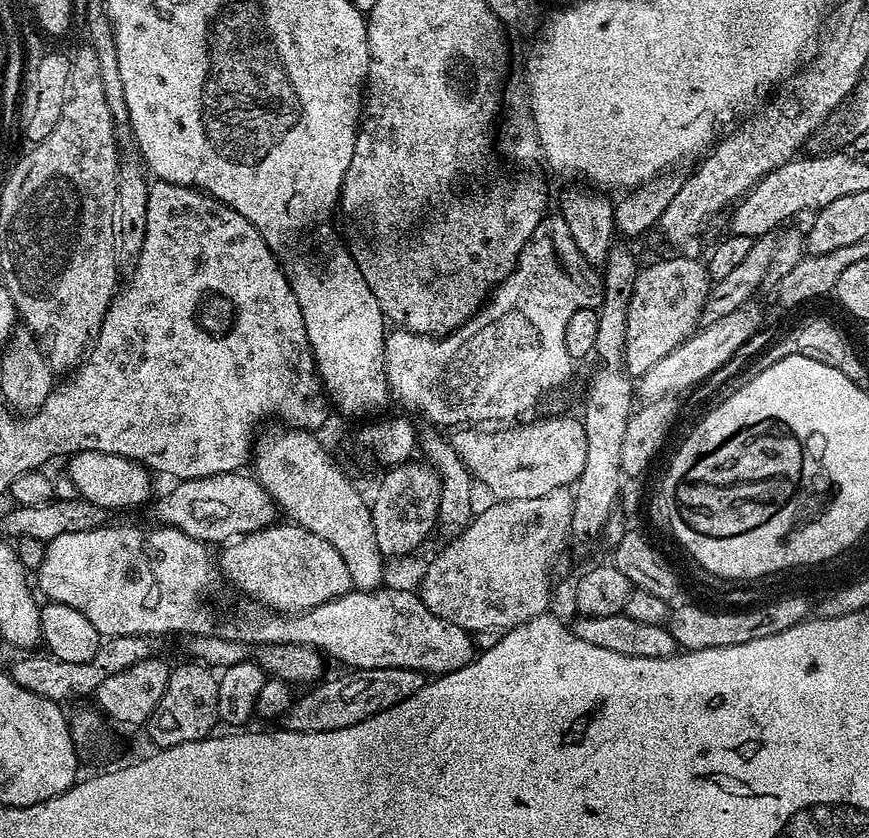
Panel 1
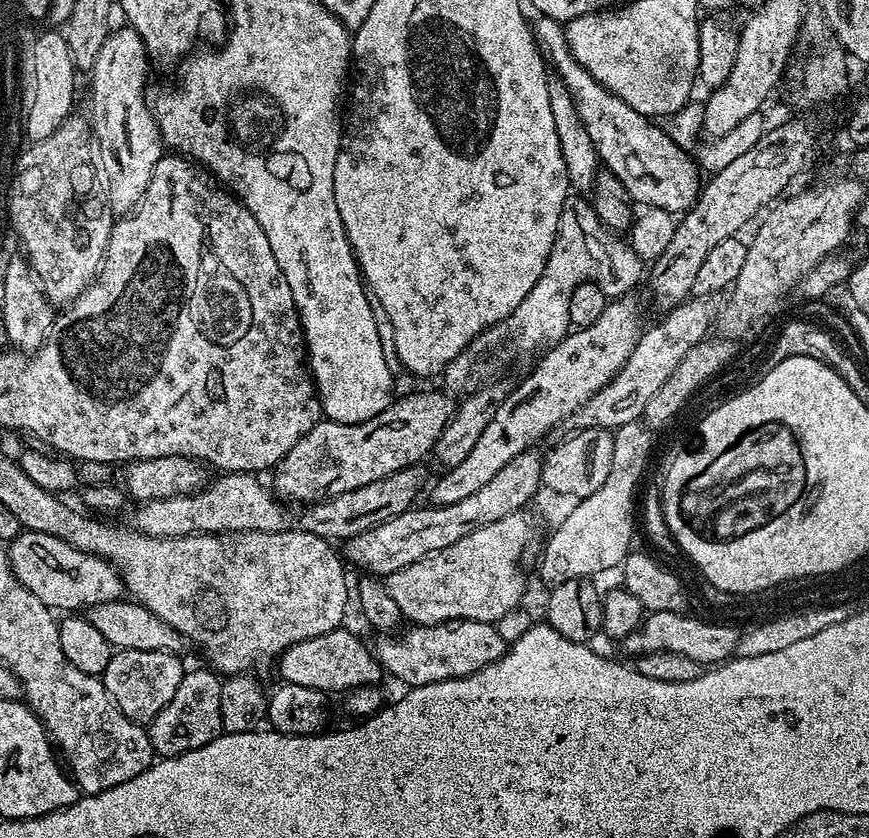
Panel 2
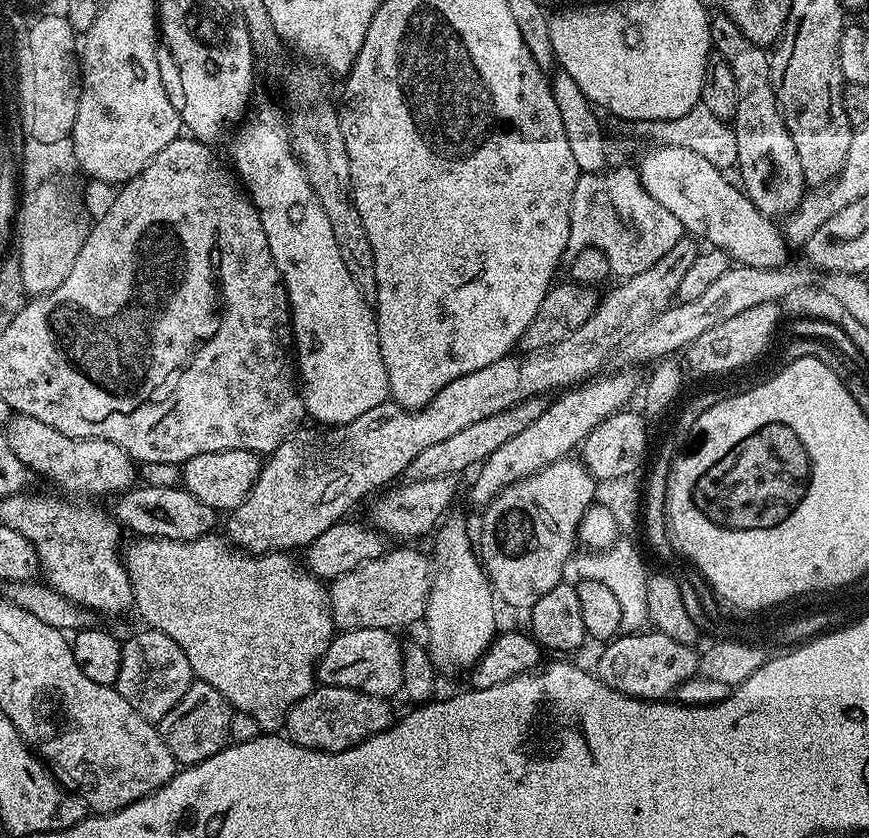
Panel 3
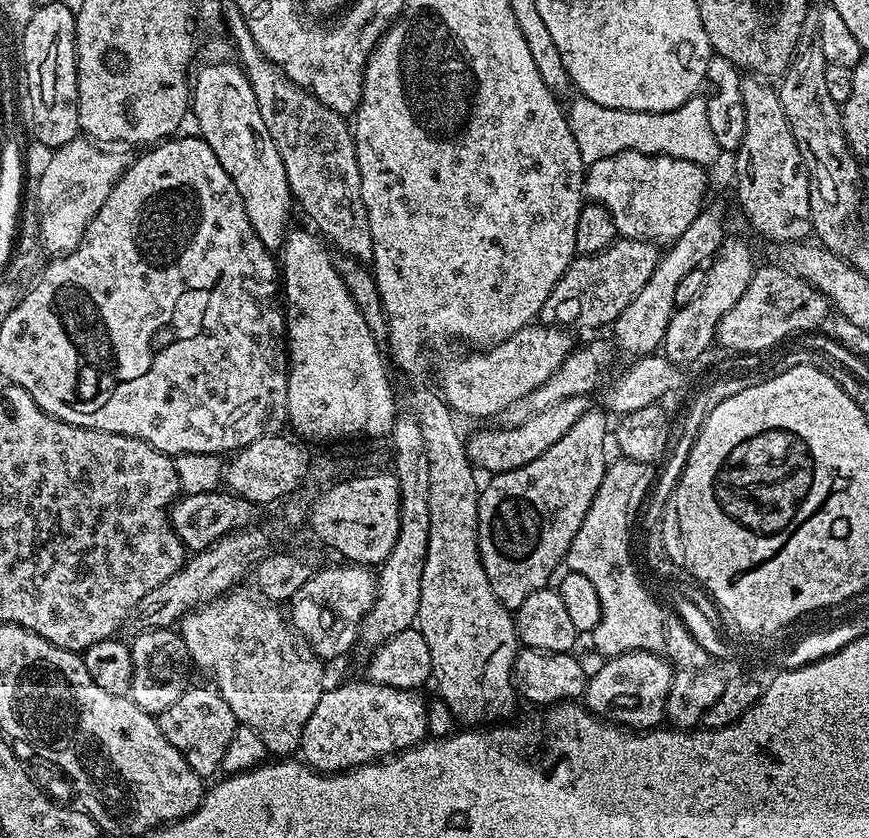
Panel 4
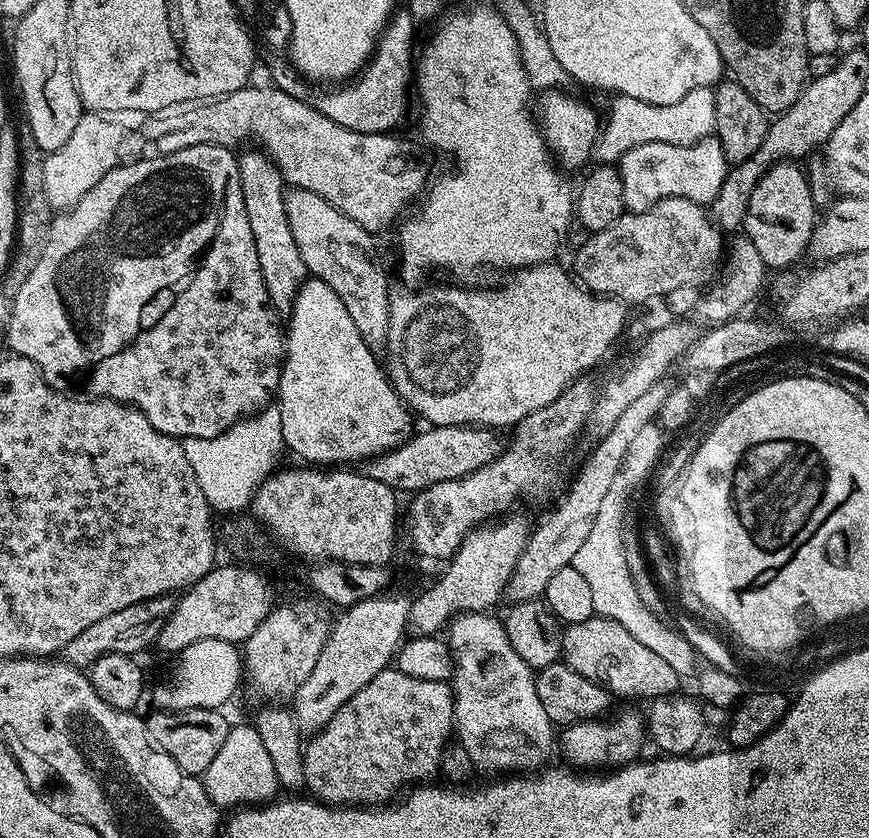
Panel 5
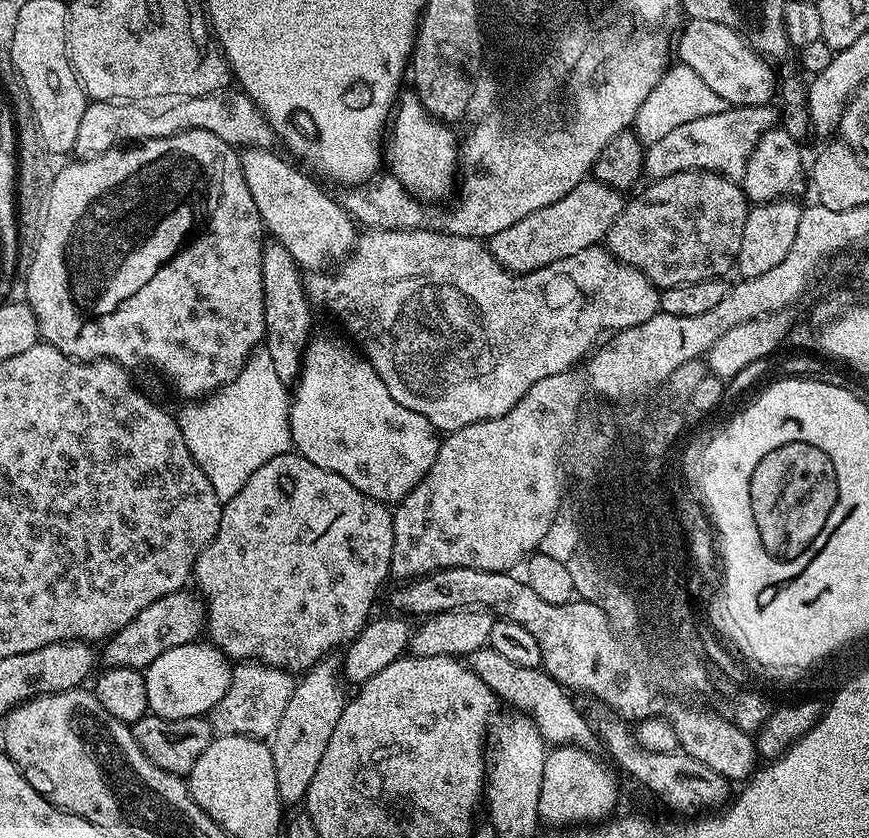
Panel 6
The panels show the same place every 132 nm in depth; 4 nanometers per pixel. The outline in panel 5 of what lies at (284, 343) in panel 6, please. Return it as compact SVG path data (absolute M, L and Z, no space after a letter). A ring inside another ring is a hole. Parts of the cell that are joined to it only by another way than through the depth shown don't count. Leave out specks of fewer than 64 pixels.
M263 150L239 153L240 185L242 186L242 202L246 202L246 218L250 221L250 230L254 230L254 246L258 249L258 266L262 266L262 282L266 282L268 301L279 312L281 317L287 318L292 314L292 307L296 295L310 273L306 262L302 262L302 254L298 254L298 242L294 242L294 234L290 231L290 218L286 218L286 181L280 168Z

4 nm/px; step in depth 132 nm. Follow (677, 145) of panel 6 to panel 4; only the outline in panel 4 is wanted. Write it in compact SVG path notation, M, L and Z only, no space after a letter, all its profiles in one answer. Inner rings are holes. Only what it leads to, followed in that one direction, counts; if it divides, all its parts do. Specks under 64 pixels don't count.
M623 152L587 165L583 193L591 203L600 204L612 215L617 233L623 239L647 240L649 244L667 246L680 237L682 230L686 230L686 226L690 226L690 222L698 218L701 208L705 207L708 176L704 172L707 172L705 165L686 162L682 158Z

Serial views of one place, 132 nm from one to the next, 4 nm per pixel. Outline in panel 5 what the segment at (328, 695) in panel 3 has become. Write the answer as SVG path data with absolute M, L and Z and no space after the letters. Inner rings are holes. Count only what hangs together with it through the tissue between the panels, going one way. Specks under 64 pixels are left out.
M395 666L383 668L330 718L318 738L307 741L307 791L329 806L383 805L405 786L431 781L440 771L443 750L453 736L452 689L445 681L410 678Z

